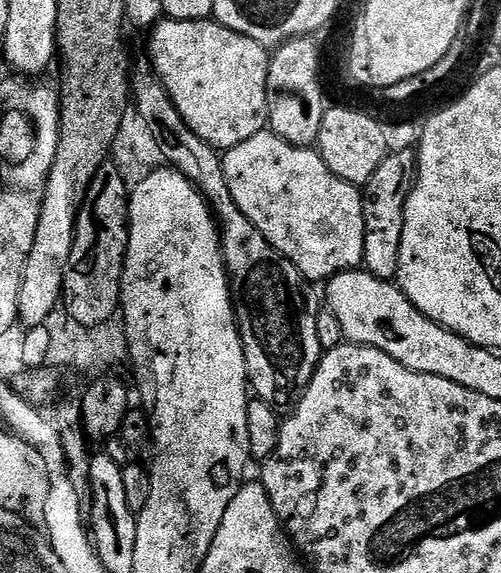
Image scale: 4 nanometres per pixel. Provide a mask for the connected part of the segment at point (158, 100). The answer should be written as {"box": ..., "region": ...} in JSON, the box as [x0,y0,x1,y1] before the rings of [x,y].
{"box":[130,71,322,410],"region":[[[133,71],[130,76],[130,96],[138,114],[146,121],[147,129],[153,134],[160,152],[159,159],[167,167],[181,172],[200,191],[212,209],[217,225],[222,226],[220,249],[224,255],[224,268],[228,271],[228,290],[232,295],[232,309],[244,352],[249,389],[255,399],[263,404],[270,404],[276,410],[287,409],[310,382],[322,355],[316,325],[317,313],[308,305],[308,296],[304,293],[306,284],[300,271],[270,248],[254,222],[250,222],[250,218],[238,210],[224,177],[221,153],[202,142],[184,124],[155,72]]]}

